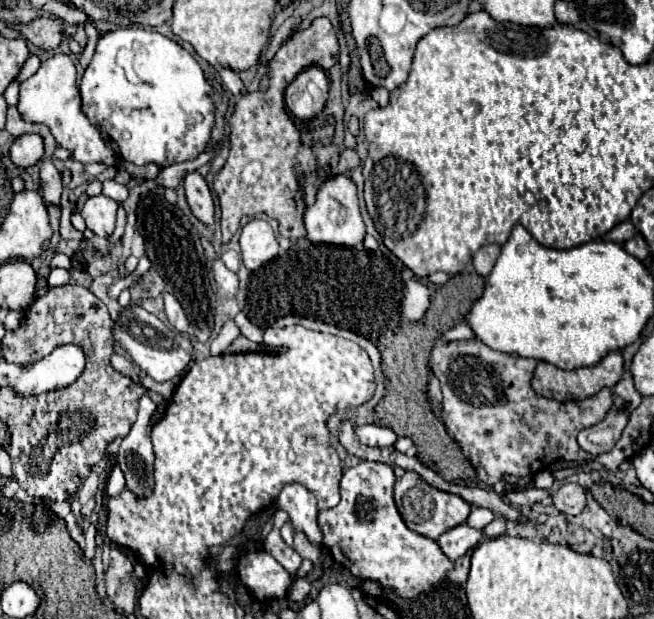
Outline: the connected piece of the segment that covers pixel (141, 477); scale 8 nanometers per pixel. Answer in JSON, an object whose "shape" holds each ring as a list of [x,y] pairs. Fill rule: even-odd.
{"shape":[[[144,394],[140,398],[138,420],[118,450],[118,466],[124,472],[126,488],[138,498],[148,498],[154,488],[154,452],[150,440],[150,418],[156,404]]]}

